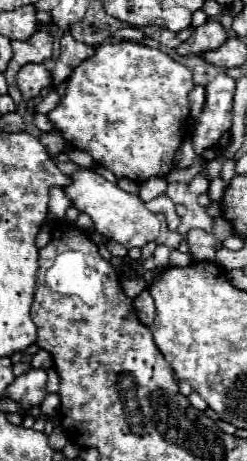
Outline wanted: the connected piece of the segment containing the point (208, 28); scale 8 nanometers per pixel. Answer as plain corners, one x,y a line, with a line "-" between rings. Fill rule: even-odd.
209,19
203,25
199,25
191,33
191,37
177,47
177,53
185,55
185,45
223,45
225,41
227,41
227,31
223,29
223,25
219,21

